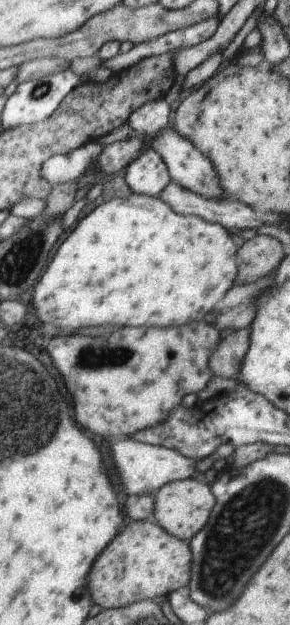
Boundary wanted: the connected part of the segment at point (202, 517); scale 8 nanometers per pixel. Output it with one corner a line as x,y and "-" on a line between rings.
187,478
164,485
154,495
154,512
152,515
166,533
170,533
170,535
189,543
190,539
197,535
198,531
201,531
202,527
206,525
215,506
216,499
209,485
193,478

